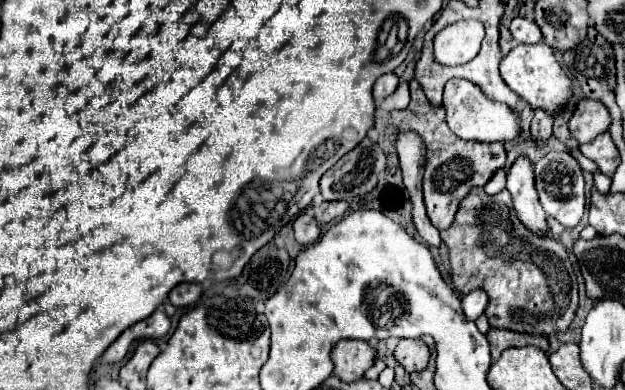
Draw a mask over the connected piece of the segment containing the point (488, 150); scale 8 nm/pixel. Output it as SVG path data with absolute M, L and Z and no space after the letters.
M410 80L410 94L412 100L408 108L394 110L400 112L400 126L402 130L414 130L422 136L426 144L426 166L424 166L424 202L428 210L428 218L438 230L450 228L454 222L454 214L460 208L460 202L468 196L474 186L486 186L486 182L494 176L496 170L506 166L506 150L504 142L472 142L458 138L446 124L444 108L434 106L424 96L420 84Z

